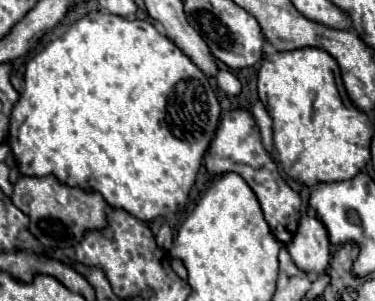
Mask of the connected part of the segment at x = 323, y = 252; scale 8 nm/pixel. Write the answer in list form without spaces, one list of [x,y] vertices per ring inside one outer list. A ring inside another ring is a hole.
[[[304,214],[294,240],[286,246],[292,260],[306,274],[322,274],[330,264],[330,240],[318,218]]]

